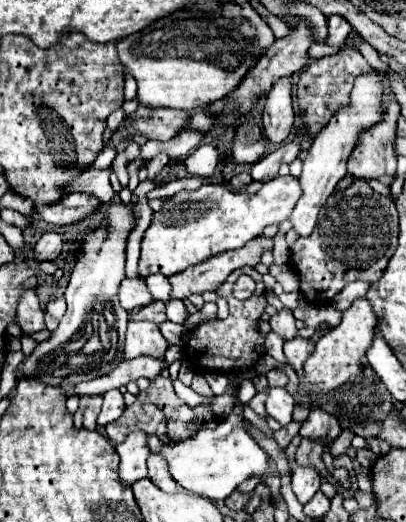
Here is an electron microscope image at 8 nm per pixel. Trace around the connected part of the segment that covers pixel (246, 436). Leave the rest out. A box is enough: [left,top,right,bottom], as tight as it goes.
[162,413,270,501]

